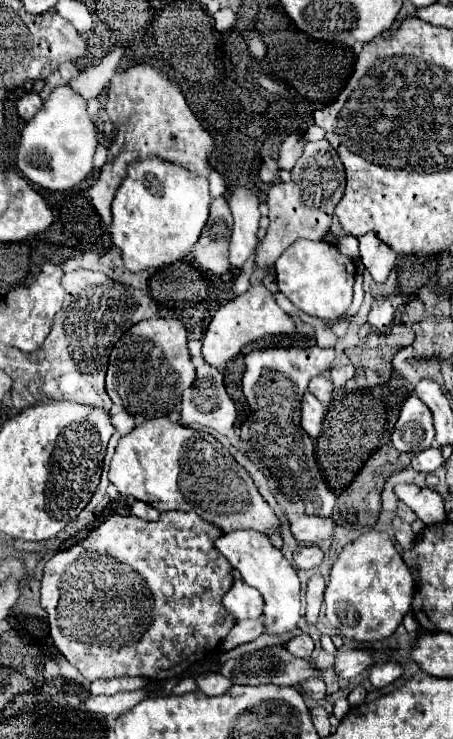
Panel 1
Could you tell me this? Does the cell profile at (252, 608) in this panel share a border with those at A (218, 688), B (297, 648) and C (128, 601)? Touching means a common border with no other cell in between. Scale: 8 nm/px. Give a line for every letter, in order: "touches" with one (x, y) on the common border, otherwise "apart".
A: apart
B: apart
C: touches (222, 598)

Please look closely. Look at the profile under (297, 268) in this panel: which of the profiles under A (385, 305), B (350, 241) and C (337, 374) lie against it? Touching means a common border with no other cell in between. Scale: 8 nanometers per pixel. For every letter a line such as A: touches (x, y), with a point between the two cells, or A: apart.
A: apart
B: touches (343, 253)
C: apart

